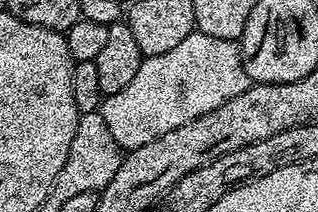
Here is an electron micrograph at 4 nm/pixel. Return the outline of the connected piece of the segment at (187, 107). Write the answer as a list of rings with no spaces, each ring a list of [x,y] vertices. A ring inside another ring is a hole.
[[[196,29],[176,49],[145,56],[132,82],[120,93],[103,98],[100,112],[112,139],[132,152],[196,117],[204,117],[204,113],[220,109],[224,101],[240,97],[251,85],[248,73],[244,73],[239,44],[232,39],[208,37]]]

